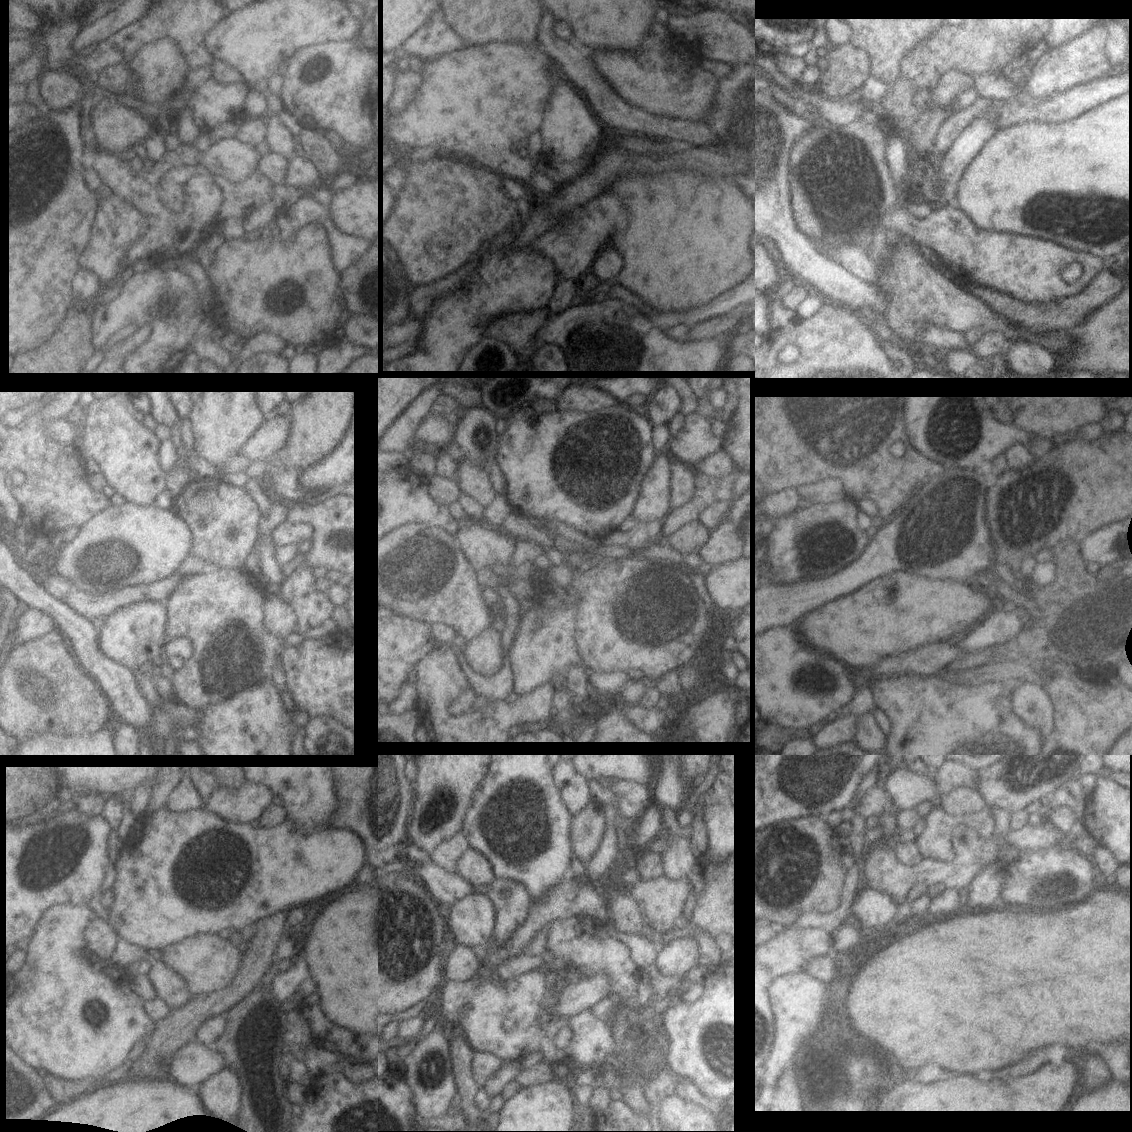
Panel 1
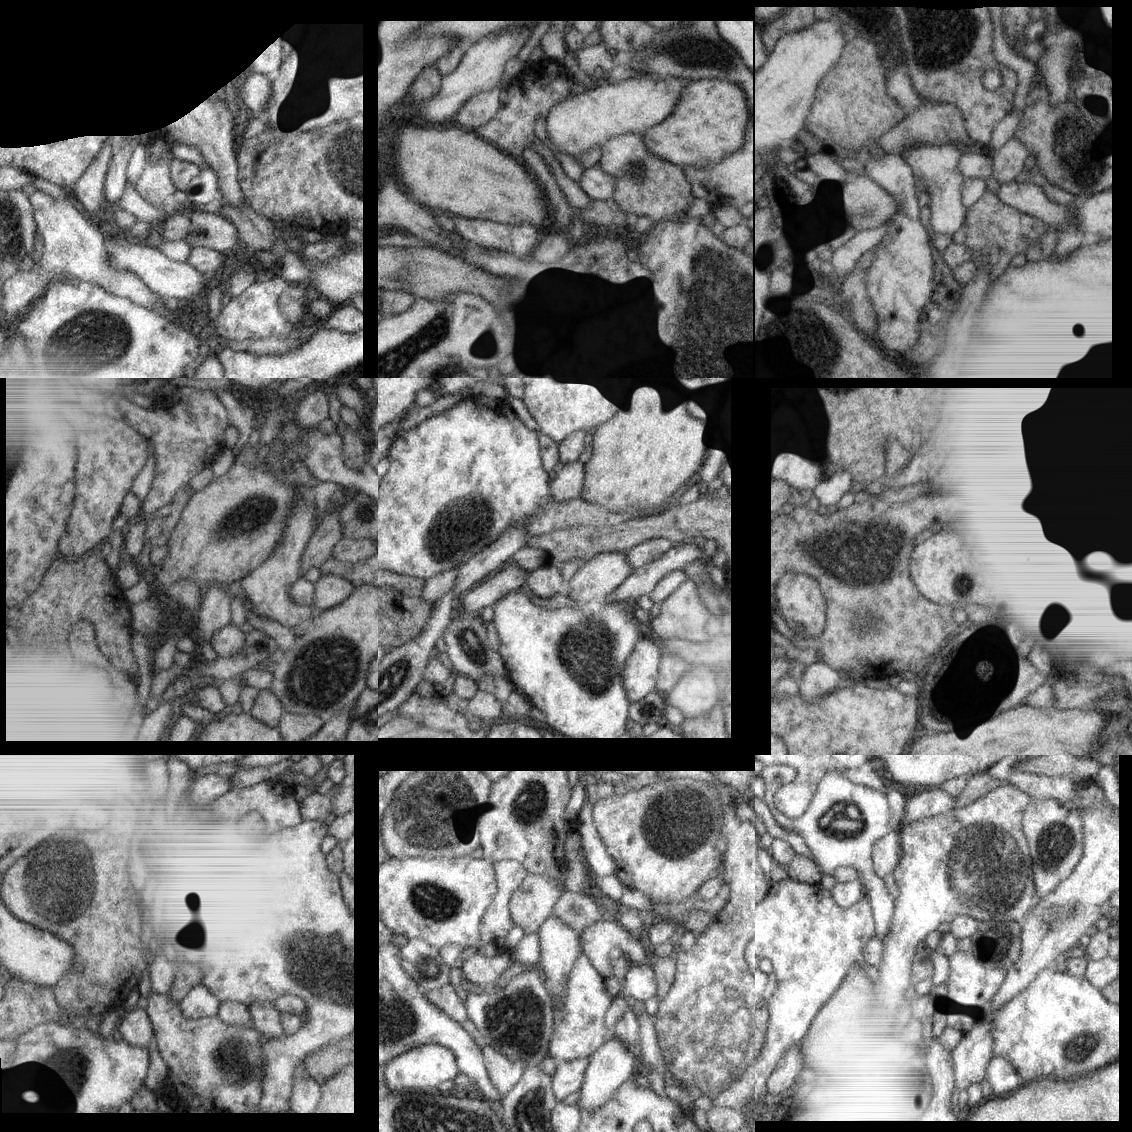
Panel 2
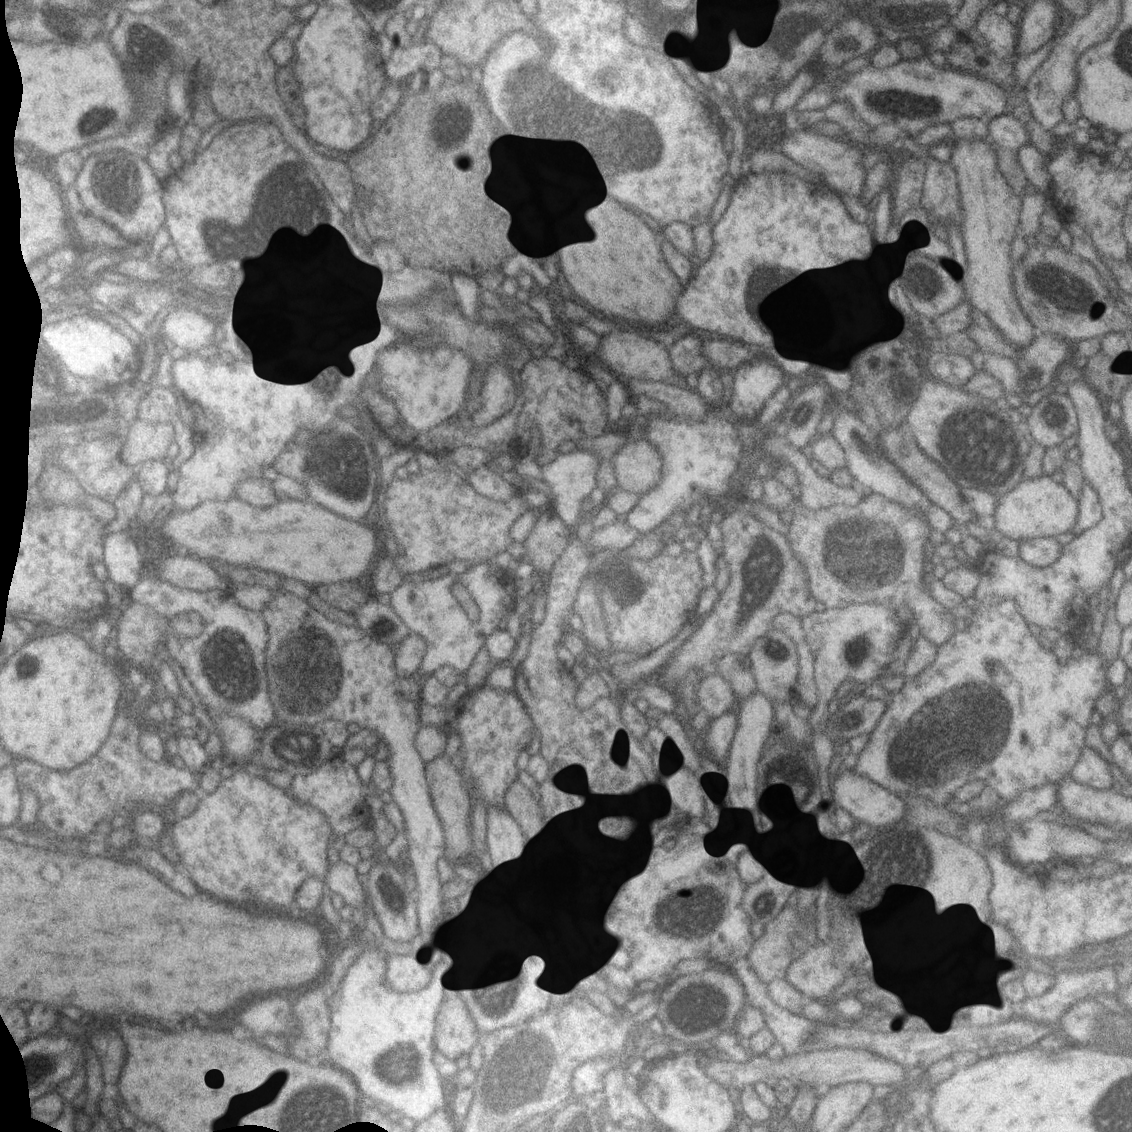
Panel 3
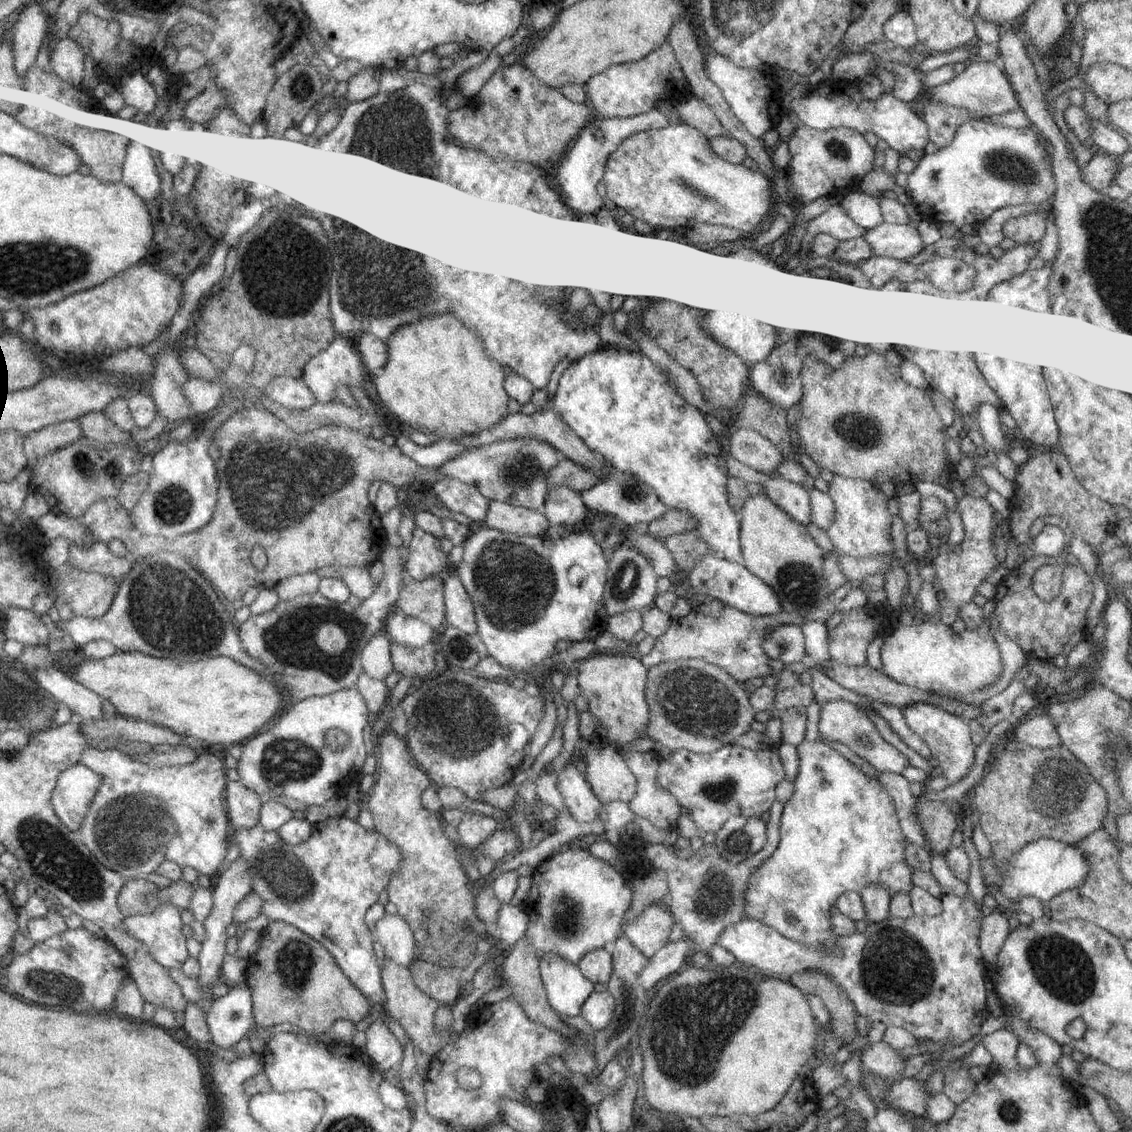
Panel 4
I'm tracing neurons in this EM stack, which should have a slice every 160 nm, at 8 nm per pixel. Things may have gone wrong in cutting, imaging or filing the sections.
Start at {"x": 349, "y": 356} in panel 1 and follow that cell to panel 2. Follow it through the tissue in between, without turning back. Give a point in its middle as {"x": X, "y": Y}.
{"x": 330, "y": 590}

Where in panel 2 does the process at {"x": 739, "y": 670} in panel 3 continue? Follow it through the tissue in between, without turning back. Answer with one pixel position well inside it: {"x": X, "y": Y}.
{"x": 577, "y": 911}

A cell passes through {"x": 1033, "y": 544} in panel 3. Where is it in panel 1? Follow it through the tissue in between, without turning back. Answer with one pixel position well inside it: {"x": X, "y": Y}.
{"x": 136, "y": 634}

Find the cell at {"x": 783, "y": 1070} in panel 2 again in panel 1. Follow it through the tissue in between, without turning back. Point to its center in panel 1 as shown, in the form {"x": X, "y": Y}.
{"x": 675, "y": 959}

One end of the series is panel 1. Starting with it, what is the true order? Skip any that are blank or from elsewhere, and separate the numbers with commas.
1, 4, 2, 3

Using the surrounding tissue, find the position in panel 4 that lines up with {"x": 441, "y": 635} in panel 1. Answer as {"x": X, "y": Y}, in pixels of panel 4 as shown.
{"x": 657, "y": 759}

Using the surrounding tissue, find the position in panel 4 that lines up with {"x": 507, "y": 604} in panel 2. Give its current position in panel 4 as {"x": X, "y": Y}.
{"x": 599, "y": 540}

